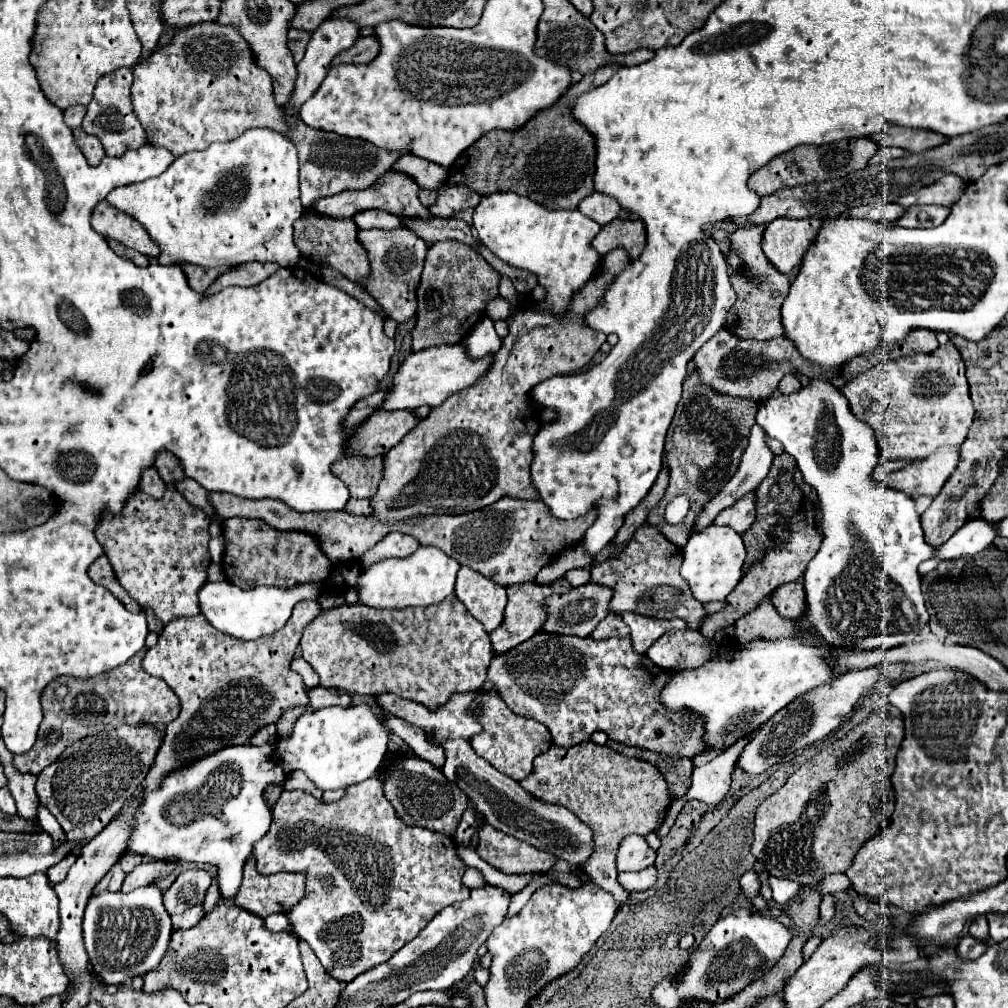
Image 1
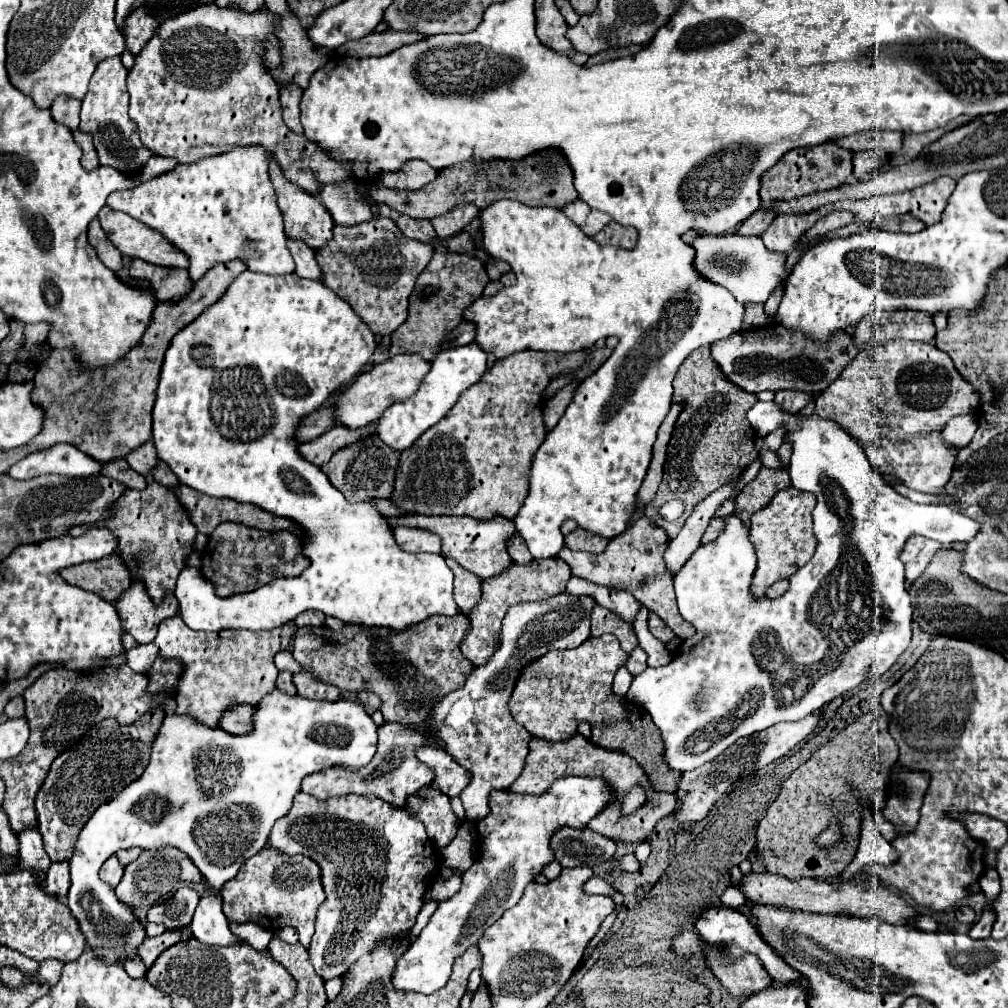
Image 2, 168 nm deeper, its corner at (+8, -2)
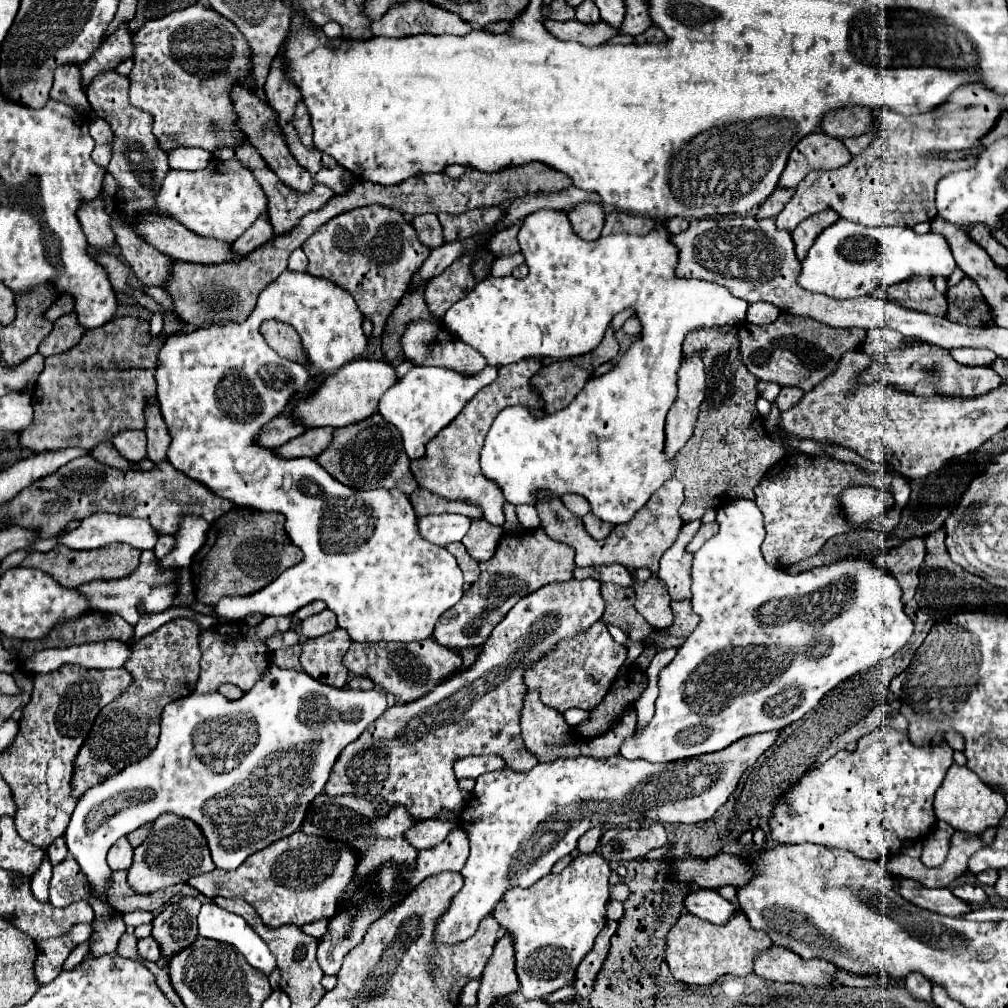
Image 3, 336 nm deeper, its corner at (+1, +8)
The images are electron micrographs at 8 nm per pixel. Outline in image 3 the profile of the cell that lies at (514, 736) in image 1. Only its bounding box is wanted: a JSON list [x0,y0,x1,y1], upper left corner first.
[325,578,605,820]

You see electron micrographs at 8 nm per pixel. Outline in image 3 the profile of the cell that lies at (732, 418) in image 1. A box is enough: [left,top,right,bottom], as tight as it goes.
[673,326,785,522]

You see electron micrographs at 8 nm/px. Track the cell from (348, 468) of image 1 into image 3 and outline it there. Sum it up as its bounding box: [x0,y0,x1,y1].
[317,414,417,494]

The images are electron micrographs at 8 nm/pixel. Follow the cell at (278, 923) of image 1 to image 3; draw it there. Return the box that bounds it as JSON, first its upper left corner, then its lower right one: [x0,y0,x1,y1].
[301,920,327,938]

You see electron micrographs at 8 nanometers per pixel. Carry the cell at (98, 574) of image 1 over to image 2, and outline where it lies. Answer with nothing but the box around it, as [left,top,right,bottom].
[60,554,132,604]

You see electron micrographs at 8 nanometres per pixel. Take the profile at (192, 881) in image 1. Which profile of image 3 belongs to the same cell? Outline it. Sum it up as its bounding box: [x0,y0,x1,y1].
[153,896,201,960]

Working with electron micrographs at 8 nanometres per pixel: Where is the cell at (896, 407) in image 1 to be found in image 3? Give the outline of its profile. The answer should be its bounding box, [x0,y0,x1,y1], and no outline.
[857,328,1001,398]

